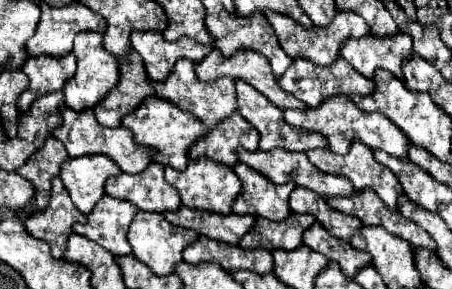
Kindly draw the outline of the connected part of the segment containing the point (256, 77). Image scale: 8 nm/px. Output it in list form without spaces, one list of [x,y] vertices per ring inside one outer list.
[[[239,49],[235,55],[225,57],[217,71],[219,71],[219,77],[229,75],[233,79],[247,81],[251,87],[255,87],[279,109],[305,109],[305,103],[301,103],[287,91],[281,91],[275,75],[271,73],[269,61],[261,53]]]

